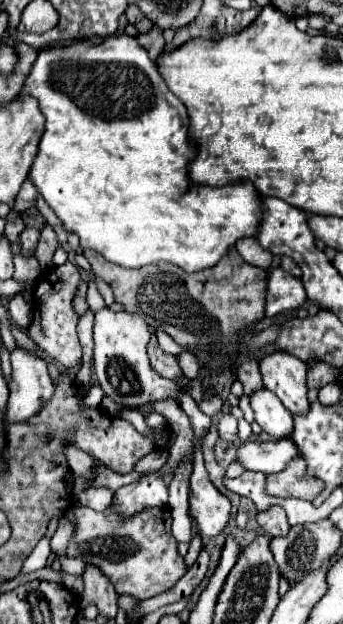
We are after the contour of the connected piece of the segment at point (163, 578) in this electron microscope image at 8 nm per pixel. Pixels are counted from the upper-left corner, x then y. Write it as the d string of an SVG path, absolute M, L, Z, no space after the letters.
M113 505L97 513L87 507L77 509L77 533L69 541L67 555L97 565L115 585L119 595L131 595L137 601L155 597L171 589L187 571L183 557L177 553L177 541L171 535L169 507L153 507L131 517L121 517Z

